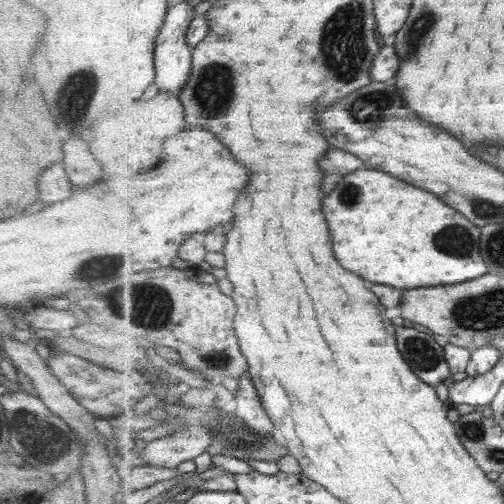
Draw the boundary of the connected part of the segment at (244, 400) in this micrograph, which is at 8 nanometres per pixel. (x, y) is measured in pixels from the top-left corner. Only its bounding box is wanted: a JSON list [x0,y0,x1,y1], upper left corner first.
[234,371,276,436]

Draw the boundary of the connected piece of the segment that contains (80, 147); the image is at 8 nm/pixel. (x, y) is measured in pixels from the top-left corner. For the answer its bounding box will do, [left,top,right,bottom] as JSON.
[63,134,101,188]

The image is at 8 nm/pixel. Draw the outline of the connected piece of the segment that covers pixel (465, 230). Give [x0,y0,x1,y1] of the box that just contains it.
[323,167,489,290]

